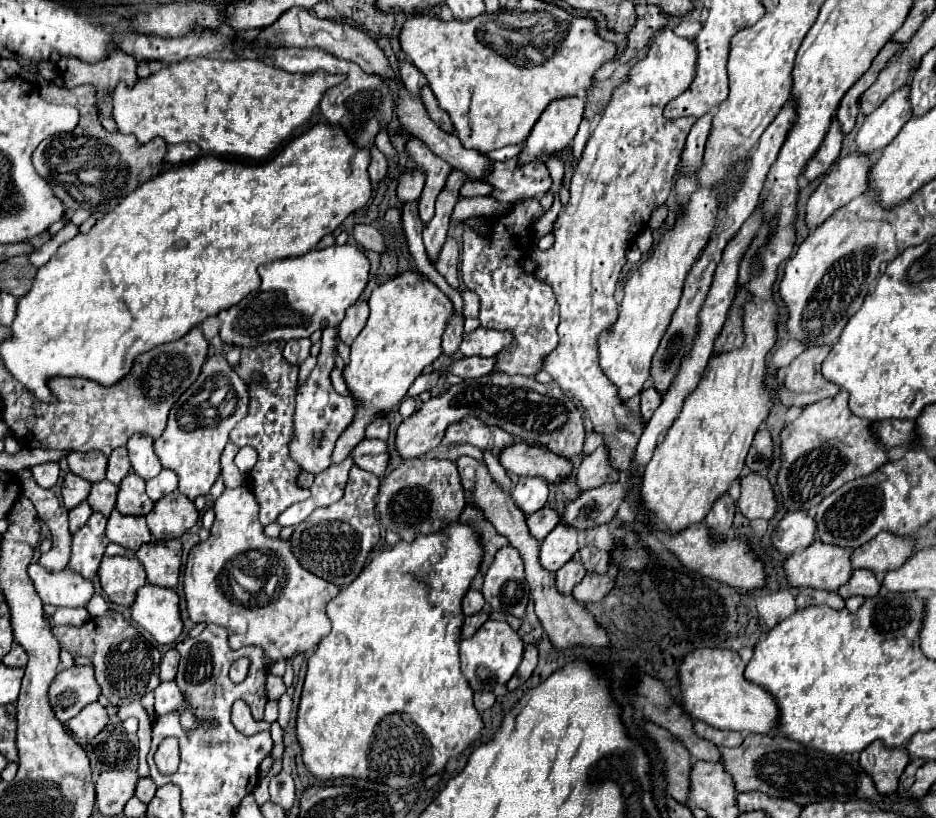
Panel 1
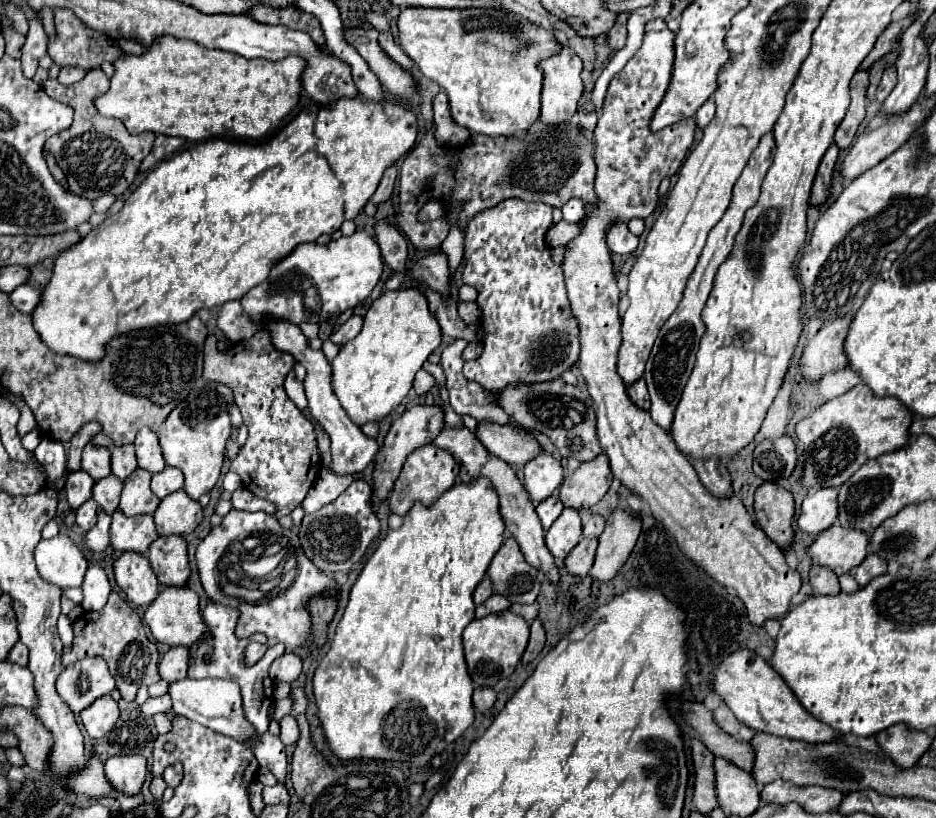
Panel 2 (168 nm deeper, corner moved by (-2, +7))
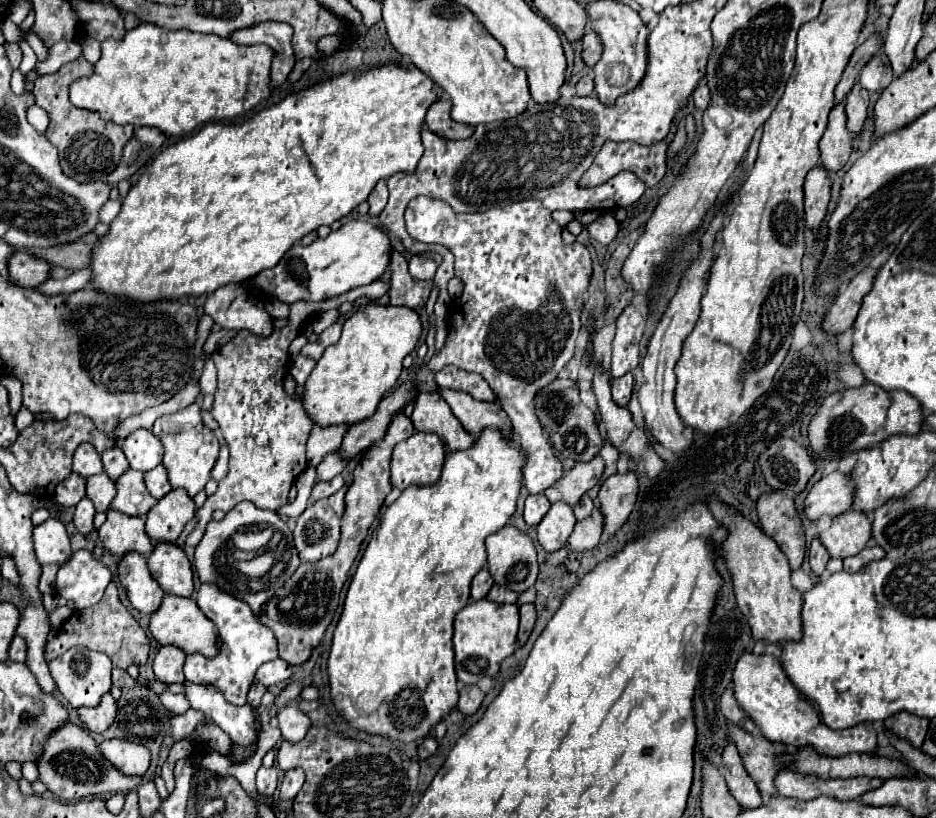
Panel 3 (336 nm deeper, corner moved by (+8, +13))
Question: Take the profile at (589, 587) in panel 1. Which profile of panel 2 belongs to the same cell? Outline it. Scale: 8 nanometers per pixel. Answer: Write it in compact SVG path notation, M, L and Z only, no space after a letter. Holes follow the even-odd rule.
M613 509L607 519L605 531L599 537L595 565L589 575L599 581L613 579L613 575L621 569L621 565L627 561L631 549L635 547L639 533L641 533L639 517L635 517L623 509Z

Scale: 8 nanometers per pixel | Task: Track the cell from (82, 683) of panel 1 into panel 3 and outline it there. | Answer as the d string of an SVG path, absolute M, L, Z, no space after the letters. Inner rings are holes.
M73 647L61 657L49 663L51 677L57 683L59 693L69 701L71 707L95 707L101 695L109 693L111 689L111 659L105 653L89 651L85 647Z

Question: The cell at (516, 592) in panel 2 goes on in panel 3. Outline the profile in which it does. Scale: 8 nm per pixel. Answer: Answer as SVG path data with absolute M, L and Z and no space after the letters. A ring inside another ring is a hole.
M503 527L487 537L487 567L497 585L517 593L527 591L537 579L537 553L533 541L515 527Z

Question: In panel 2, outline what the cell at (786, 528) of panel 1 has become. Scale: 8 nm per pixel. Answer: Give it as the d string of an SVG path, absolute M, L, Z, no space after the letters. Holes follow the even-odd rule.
M823 487L813 495L807 495L801 505L801 515L797 519L799 529L805 533L819 533L833 525L837 519L837 489Z

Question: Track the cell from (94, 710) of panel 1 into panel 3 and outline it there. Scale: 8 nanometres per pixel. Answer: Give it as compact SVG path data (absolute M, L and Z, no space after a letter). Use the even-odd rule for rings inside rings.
M107 693L105 697L101 697L97 707L81 707L81 709L77 709L77 713L79 713L79 719L83 721L83 725L91 733L103 733L113 723L117 705L115 705L115 699Z

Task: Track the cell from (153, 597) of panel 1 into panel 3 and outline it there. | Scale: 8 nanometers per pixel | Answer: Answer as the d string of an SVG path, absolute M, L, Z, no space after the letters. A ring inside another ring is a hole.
M165 595L159 609L149 615L149 631L157 639L159 645L175 645L183 649L185 653L203 653L205 657L213 657L219 651L219 637L217 627L213 621L209 621L203 611L197 607L197 603L191 597L177 597L177 595Z

